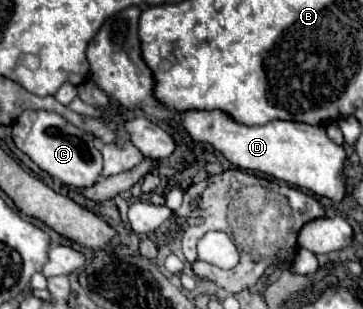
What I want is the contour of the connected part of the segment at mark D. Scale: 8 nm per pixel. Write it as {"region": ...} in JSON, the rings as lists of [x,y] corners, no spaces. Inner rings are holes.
{"region":[[[186,111],[182,127],[194,141],[214,145],[218,151],[224,153],[224,157],[230,163],[234,163],[240,169],[272,175],[290,183],[292,187],[308,189],[332,201],[344,201],[346,197],[346,151],[342,145],[336,145],[328,139],[324,127],[292,121],[270,121],[262,127],[248,127],[232,121],[222,111]]]}

